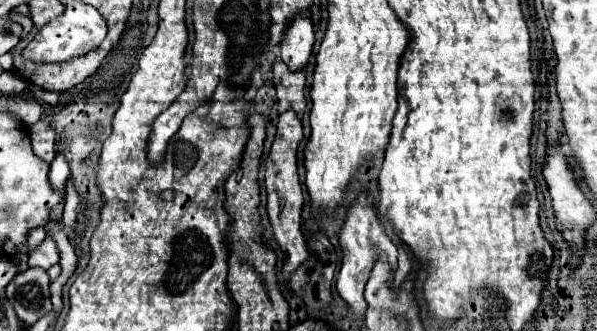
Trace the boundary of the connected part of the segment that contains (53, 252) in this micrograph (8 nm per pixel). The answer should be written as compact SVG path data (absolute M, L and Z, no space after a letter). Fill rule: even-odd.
M47 235L47 239L29 253L29 261L27 265L29 267L43 267L43 269L49 269L51 265L55 265L59 261L59 249L53 241L51 235Z

